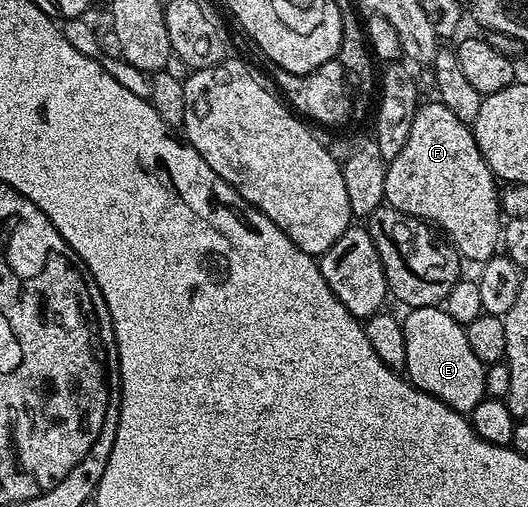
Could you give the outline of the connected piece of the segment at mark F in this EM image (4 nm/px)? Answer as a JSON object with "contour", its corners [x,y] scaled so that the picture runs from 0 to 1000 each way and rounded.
{"contour":[[[797,203],[784,225],[784,249],[777,249],[777,272],[769,272],[769,288],[761,288],[748,312],[733,318],[727,393],[741,408],[771,426],[816,438],[828,452],[843,450],[848,456],[847,471],[881,515],[915,517],[930,513],[949,487],[947,379],[939,371],[941,349],[932,345],[928,327],[909,300],[900,258],[888,247],[884,252],[879,241],[847,205]]]}

